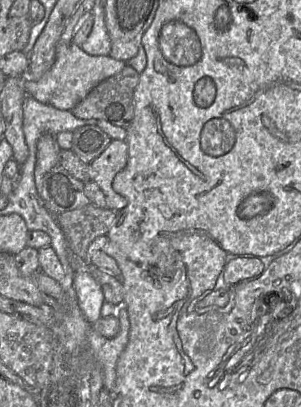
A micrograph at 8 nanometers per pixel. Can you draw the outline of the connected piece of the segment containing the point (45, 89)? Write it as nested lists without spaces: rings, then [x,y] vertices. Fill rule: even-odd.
[[[59,41],[52,68],[37,81],[26,80],[26,94],[40,103],[60,110],[71,111],[99,83],[118,74],[125,66],[126,62],[114,59],[110,55],[89,55],[75,43],[69,46],[62,46]]]

